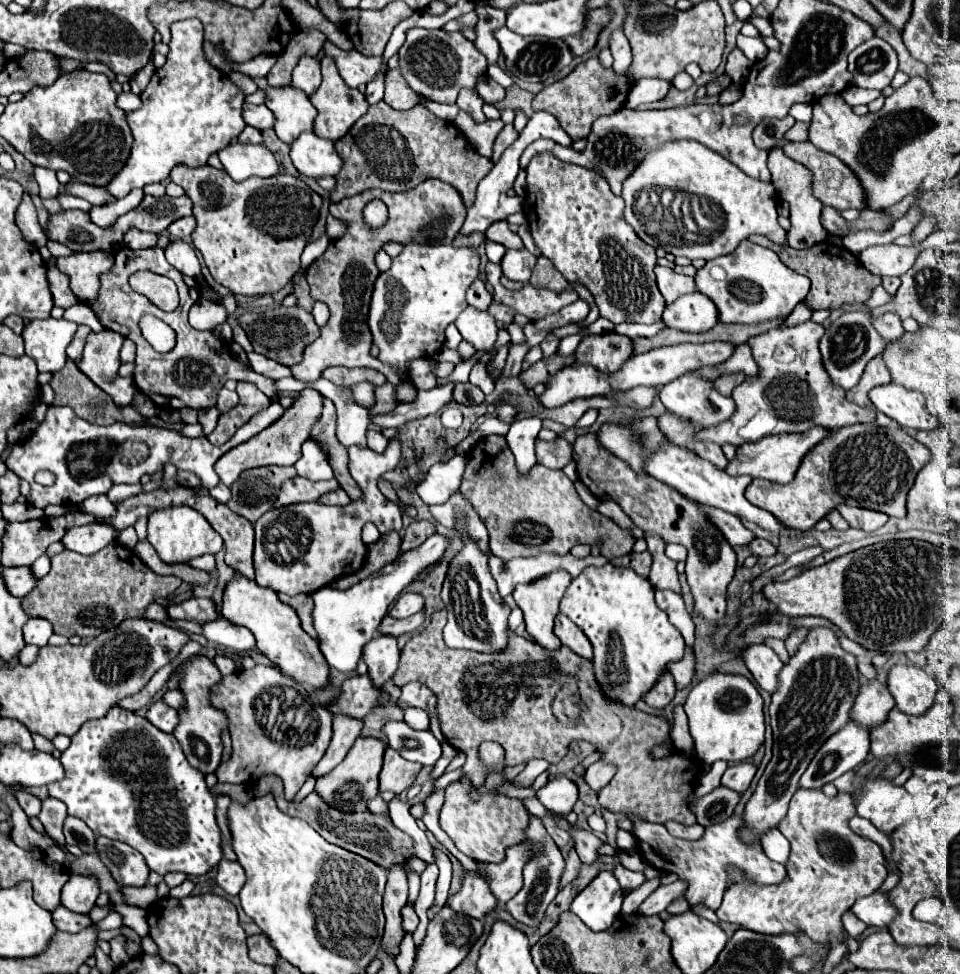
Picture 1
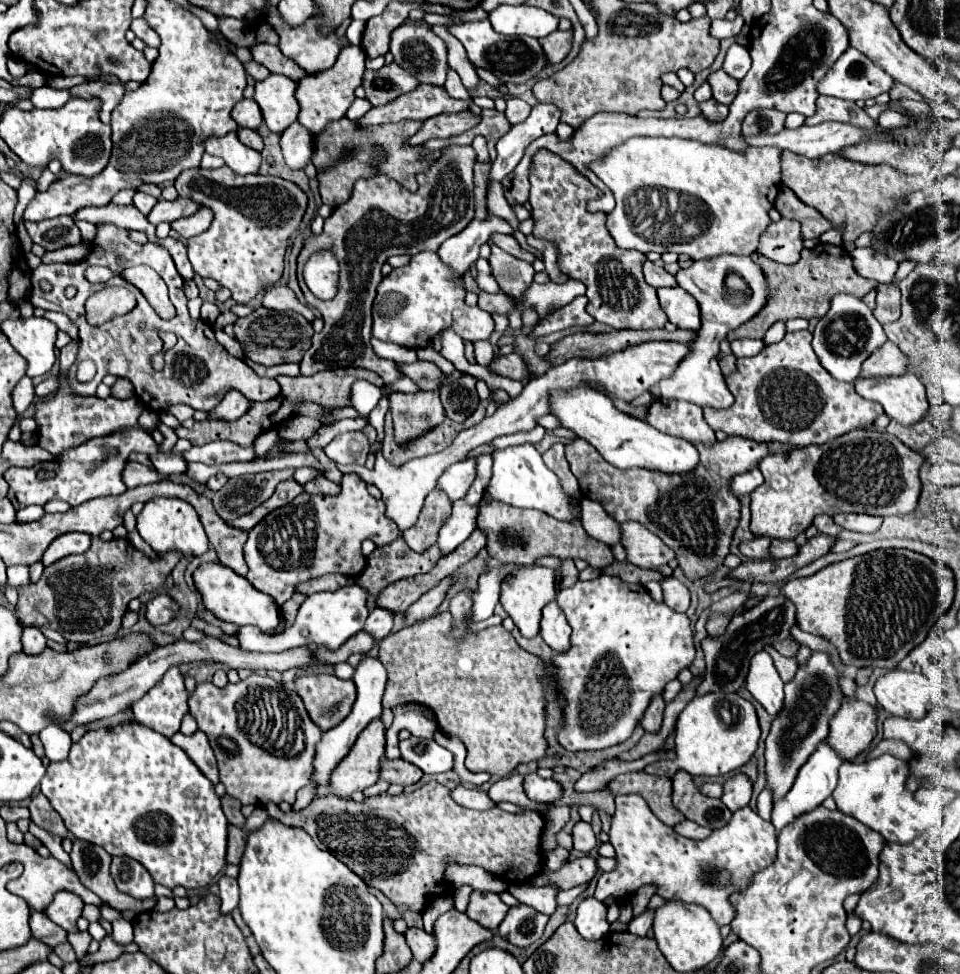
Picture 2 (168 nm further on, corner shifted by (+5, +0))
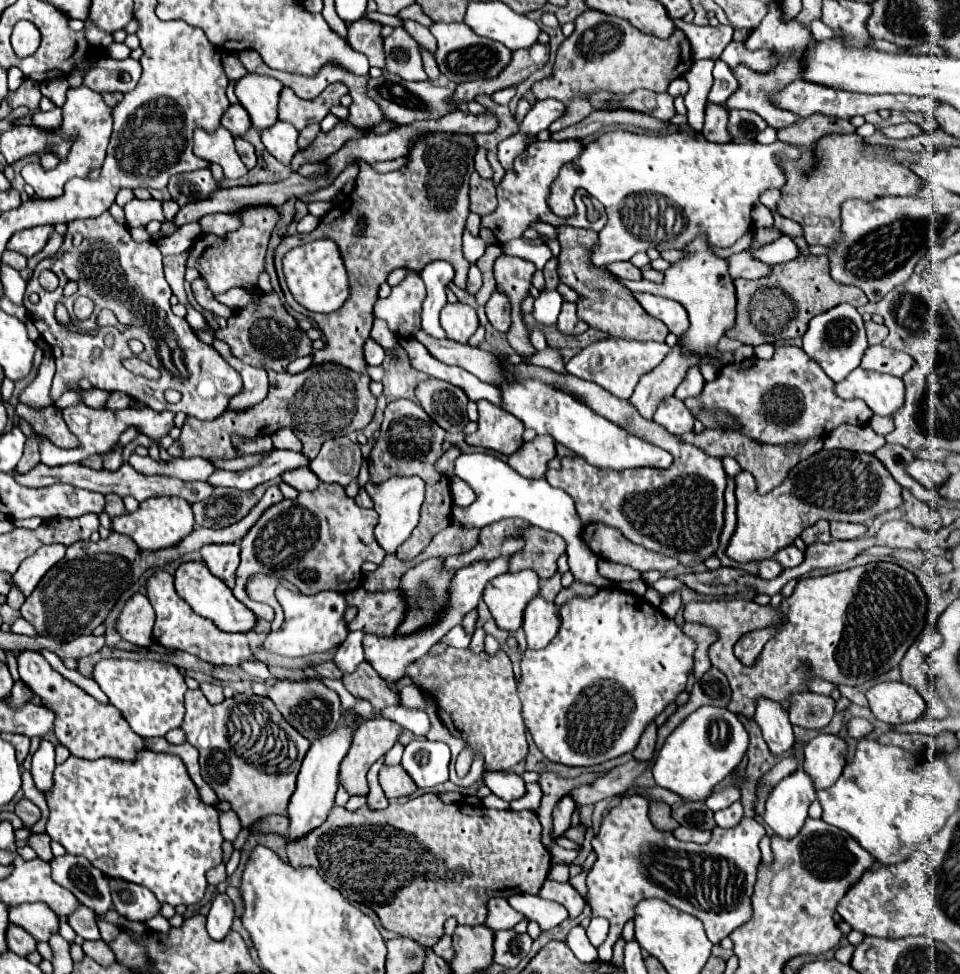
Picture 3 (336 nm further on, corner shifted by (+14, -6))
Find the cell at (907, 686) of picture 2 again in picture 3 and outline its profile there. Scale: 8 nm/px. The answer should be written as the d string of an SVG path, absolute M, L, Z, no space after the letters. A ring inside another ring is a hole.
M880 682L866 692L866 698L872 714L890 726L914 722L926 712L922 696L904 682Z

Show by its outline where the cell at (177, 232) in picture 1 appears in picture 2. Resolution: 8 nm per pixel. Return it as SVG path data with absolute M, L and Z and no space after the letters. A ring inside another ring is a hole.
M199 208L195 214L171 222L171 228L173 228L175 232L179 232L181 238L191 238L191 236L197 236L197 234L201 234L203 230L207 230L209 224L211 224L211 210Z

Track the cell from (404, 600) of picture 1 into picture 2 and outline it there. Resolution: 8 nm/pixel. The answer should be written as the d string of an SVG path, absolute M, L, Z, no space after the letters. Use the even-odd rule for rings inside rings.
M375 608L375 610L371 610L363 630L371 630L371 634L375 634L375 638L383 640L393 628L393 618L395 618L395 614L391 610Z

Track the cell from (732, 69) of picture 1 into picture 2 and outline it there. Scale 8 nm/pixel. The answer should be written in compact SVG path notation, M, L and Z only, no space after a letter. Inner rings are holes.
M717 70L717 72L709 74L707 82L711 84L713 98L715 98L717 102L731 104L731 102L733 102L733 98L737 96L739 80L737 80L737 78L731 78L731 76L729 76L729 74L725 74L723 70Z

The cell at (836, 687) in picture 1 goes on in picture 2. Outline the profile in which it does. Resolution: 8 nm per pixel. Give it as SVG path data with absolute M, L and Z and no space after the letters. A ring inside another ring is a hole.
M811 652L807 662L797 668L793 680L785 682L785 700L781 712L771 722L771 732L767 736L765 750L765 786L773 792L773 802L783 798L787 790L791 790L799 768L807 758L815 752L817 744L821 744L829 736L831 716L839 710L843 702L843 692L839 686L839 670L833 664L831 656L825 652Z

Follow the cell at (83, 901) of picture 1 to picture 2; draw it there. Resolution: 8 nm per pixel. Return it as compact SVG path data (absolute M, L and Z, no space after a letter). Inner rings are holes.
M67 890L55 894L51 906L47 906L45 910L45 914L67 932L77 930L77 918L81 916L81 912L83 912L83 900L77 894Z

